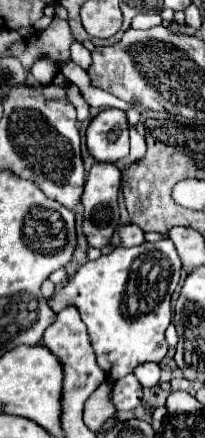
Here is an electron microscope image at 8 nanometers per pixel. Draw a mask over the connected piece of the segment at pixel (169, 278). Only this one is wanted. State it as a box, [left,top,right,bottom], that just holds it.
[47,238,181,382]

